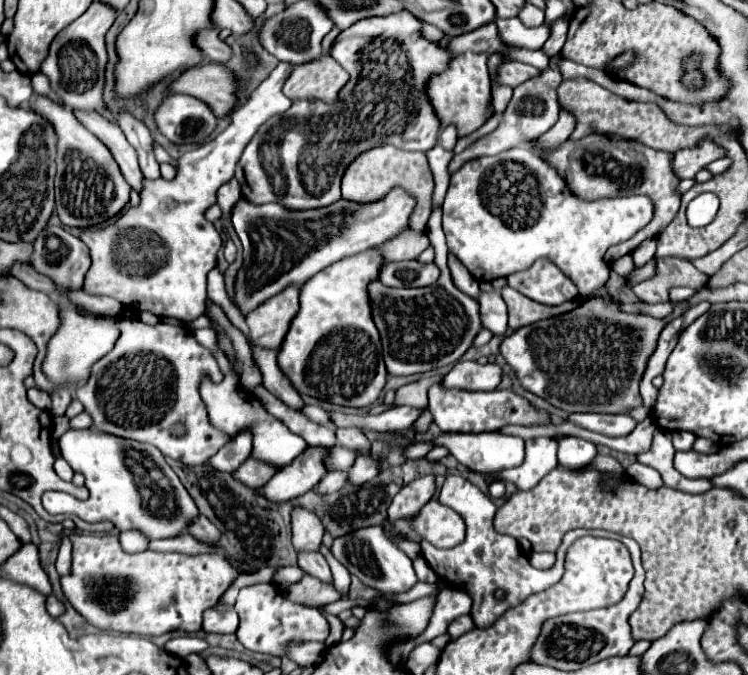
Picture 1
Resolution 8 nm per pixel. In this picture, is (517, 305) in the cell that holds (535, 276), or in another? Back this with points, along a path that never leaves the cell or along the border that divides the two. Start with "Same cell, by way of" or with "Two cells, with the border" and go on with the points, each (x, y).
Two cells, with the border (507, 286), (513, 287), (516, 291), (523, 293), (526, 297), (538, 303), (542, 303), (542, 305), (562, 305), (562, 303), (577, 300), (580, 297)

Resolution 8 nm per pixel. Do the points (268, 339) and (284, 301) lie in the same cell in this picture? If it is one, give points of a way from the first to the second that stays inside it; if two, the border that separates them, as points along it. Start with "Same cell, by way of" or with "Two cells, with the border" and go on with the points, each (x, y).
Same cell, by way of (274, 338)

